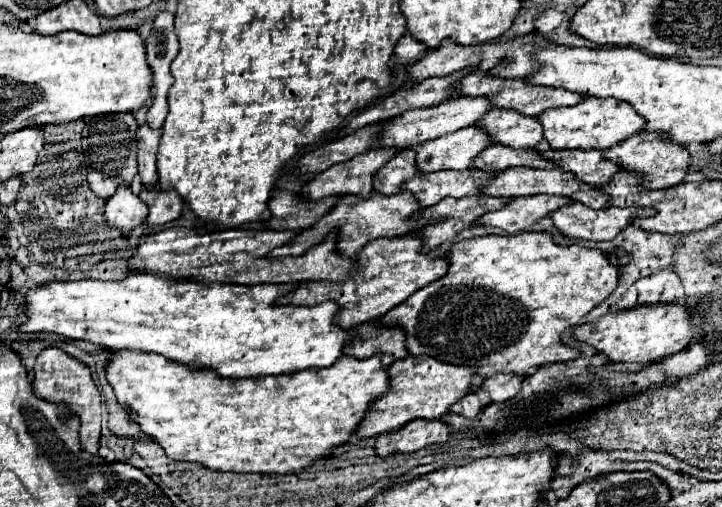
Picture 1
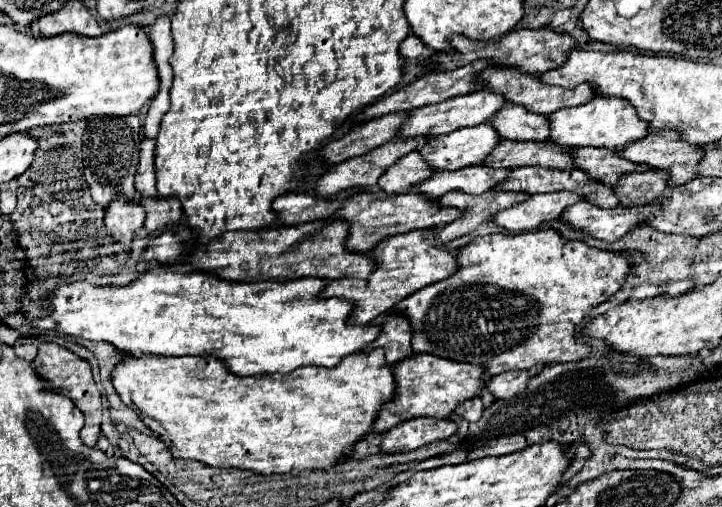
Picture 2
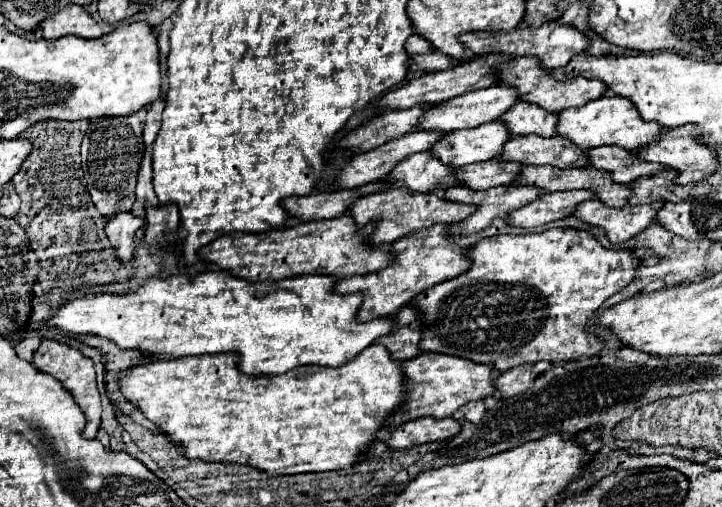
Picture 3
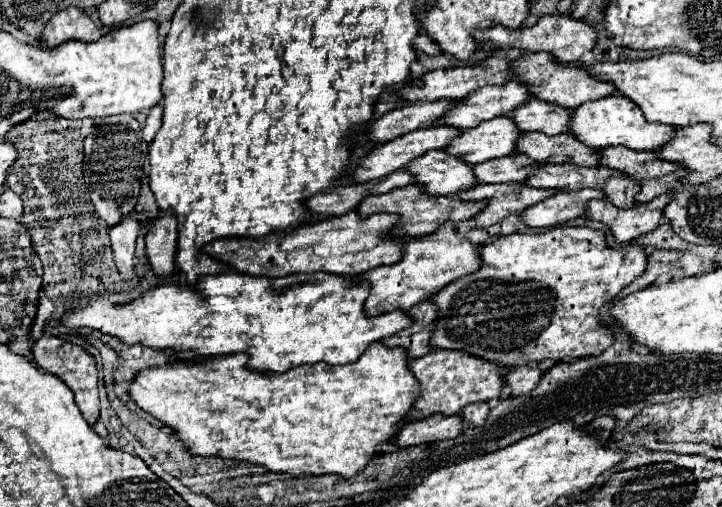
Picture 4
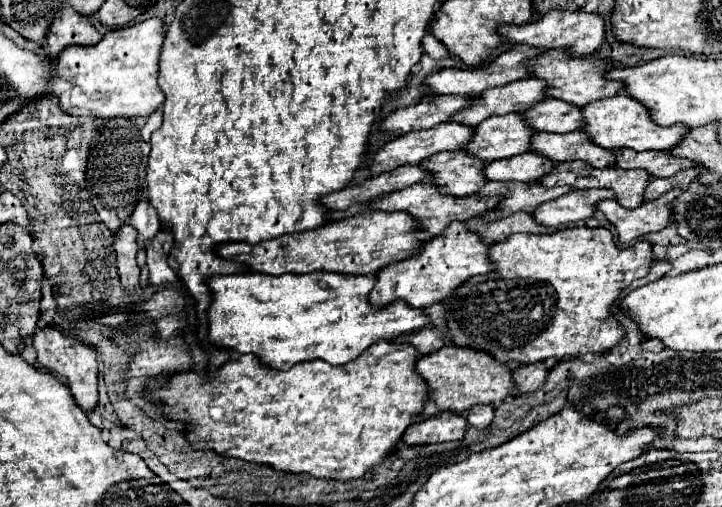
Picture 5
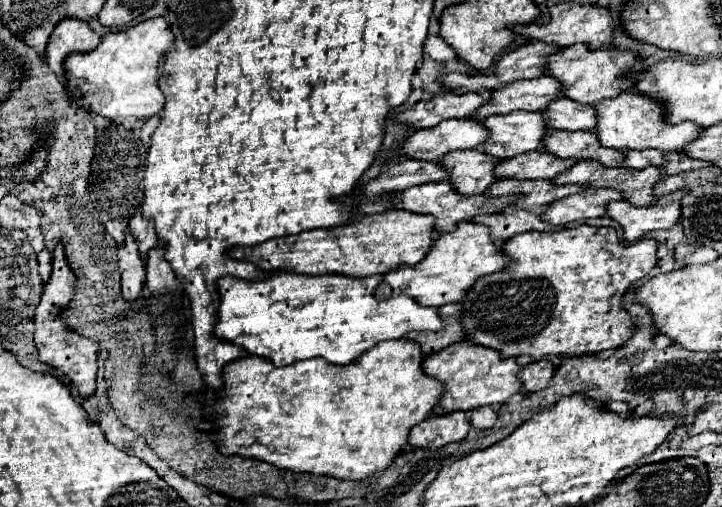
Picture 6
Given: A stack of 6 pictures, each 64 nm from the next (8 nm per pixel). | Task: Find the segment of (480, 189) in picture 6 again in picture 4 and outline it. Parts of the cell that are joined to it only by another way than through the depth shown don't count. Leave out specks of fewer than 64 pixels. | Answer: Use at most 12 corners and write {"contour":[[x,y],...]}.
{"contour":[[442,150],[412,160],[416,184],[432,196],[476,186],[472,166]]}

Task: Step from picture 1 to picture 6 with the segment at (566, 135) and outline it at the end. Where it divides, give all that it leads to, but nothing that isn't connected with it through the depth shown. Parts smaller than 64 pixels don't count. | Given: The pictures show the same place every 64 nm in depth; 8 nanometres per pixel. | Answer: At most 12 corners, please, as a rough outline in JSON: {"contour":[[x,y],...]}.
{"contour":[[600,100],[596,136],[616,150],[680,150],[698,124],[664,122],[656,100]]}

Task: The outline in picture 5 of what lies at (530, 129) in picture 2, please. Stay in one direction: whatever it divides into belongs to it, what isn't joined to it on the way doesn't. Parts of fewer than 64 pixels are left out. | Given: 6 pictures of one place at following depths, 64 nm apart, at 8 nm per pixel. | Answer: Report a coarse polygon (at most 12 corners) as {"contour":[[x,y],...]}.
{"contour":[[540,100],[522,112],[530,128],[554,134],[580,130],[580,108]]}

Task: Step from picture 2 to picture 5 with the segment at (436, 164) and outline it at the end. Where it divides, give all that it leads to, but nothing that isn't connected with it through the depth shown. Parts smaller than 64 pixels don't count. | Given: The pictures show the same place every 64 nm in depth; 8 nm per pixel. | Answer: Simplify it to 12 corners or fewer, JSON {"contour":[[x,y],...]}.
{"contour":[[520,114],[490,116],[462,150],[484,162],[526,152]]}

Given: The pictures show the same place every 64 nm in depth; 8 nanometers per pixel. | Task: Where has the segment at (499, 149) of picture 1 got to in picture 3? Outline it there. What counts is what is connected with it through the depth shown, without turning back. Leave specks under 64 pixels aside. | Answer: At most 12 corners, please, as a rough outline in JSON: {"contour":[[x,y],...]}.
{"contour":[[514,136],[496,160],[584,168],[562,136]]}

